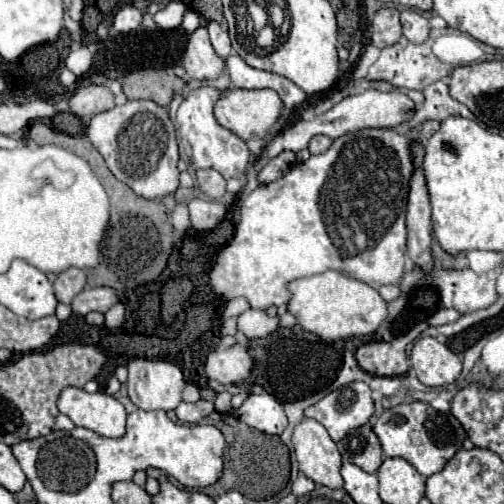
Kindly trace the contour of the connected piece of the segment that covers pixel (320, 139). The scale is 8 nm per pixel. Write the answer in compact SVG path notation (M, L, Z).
M315 136L315 138L309 140L309 146L307 148L309 148L311 154L323 154L331 146L331 142L333 140L327 138L327 136Z

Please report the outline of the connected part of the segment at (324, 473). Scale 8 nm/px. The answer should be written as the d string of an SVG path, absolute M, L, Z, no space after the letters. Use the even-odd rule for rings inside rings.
M305 418L303 422L299 422L293 430L293 448L295 448L297 462L299 462L299 470L307 478L311 478L315 484L323 484L327 488L343 488L343 478L339 474L341 454L339 454L335 442L329 438L323 424L319 424L317 420L311 420L311 418Z

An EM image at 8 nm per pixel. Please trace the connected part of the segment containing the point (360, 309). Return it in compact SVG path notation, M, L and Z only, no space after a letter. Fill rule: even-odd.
M327 270L323 274L295 280L289 284L289 290L293 294L289 312L297 318L303 330L319 334L319 338L328 342L373 334L387 318L387 302L379 292L341 272Z

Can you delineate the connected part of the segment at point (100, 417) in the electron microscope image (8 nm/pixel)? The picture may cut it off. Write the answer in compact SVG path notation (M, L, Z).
M65 388L57 400L59 412L69 416L73 420L75 426L81 428L89 428L93 432L97 432L99 436L107 436L107 438L121 438L125 434L125 418L127 412L123 408L123 404L115 398L109 396L105 392L95 392L95 394L87 394L83 388Z

